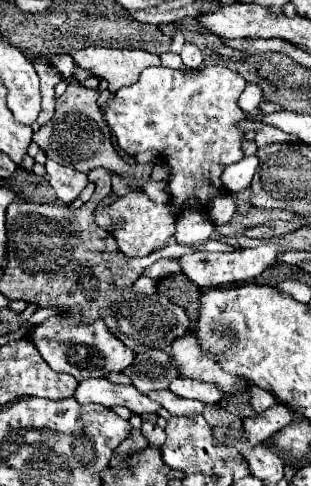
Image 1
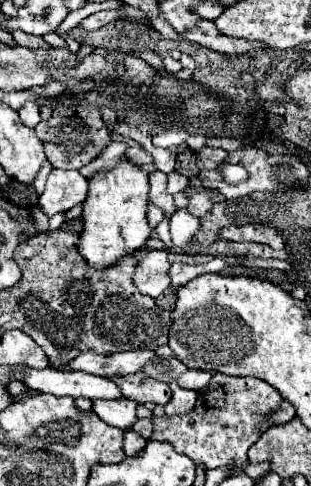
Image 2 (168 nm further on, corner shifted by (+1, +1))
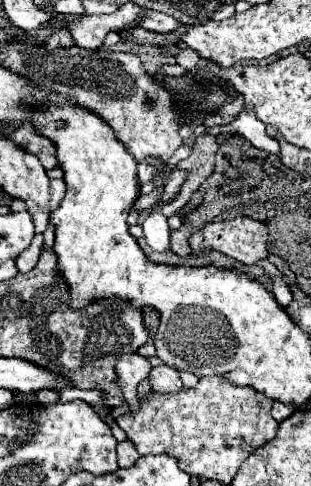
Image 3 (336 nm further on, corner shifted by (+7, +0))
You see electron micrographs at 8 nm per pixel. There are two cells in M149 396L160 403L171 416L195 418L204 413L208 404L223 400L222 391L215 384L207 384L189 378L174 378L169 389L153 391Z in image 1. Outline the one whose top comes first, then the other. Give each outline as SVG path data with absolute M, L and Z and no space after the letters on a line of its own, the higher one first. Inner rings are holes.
M174 378L169 390L182 399L195 399L201 403L216 404L223 400L222 391L215 384L207 384L189 378Z
M169 389L163 391L153 391L149 396L160 403L166 411L171 413L171 416L178 416L184 418L195 418L195 416L204 413L204 409L208 404L201 403L195 399L182 399L177 395L173 395Z

